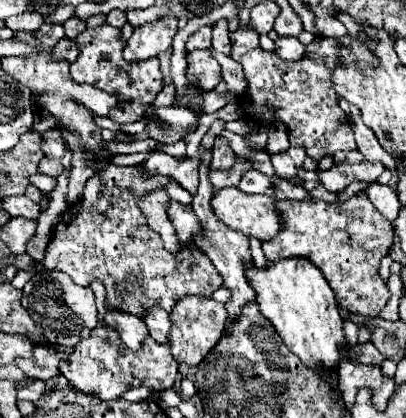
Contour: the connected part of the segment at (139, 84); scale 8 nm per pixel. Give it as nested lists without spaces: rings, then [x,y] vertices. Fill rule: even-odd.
[[[101,24],[95,28],[87,26],[85,32],[77,34],[75,42],[79,48],[79,56],[75,62],[69,64],[71,78],[79,84],[91,84],[91,86],[105,90],[105,92],[119,98],[120,107],[112,108],[108,114],[111,120],[118,123],[118,109],[134,112],[137,117],[140,117],[137,112],[153,104],[155,96],[163,88],[157,58],[149,58],[149,62],[125,62],[125,58],[121,58],[121,50],[125,48],[125,42],[121,40],[121,30],[117,30],[109,24]]]

